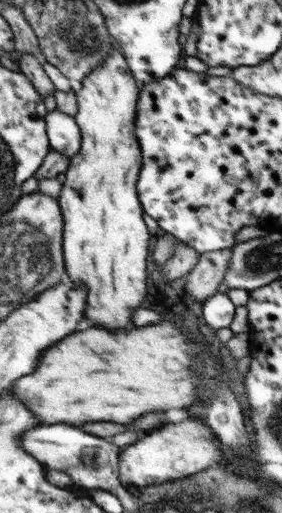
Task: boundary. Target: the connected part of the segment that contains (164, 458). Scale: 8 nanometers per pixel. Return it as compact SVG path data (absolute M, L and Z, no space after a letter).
M188 417L179 423L169 423L169 425L163 425L159 429L152 429L151 433L145 434L145 436L139 438L137 443L128 445L121 450L119 454L119 479L122 481L124 488L127 485L135 485L137 488L156 486L165 482L171 482L173 480L190 476L191 474L203 471L207 467L224 467L226 468L227 461L223 459L223 453L214 444L213 439L217 439L213 435L213 431L209 429L207 421L199 421L199 419L193 419Z

